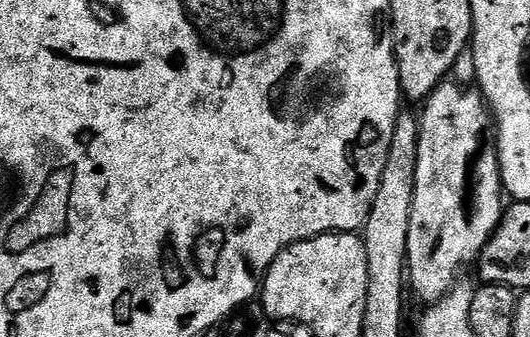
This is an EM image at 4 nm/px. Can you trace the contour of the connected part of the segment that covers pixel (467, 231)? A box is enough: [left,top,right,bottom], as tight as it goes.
[405,83,505,303]

